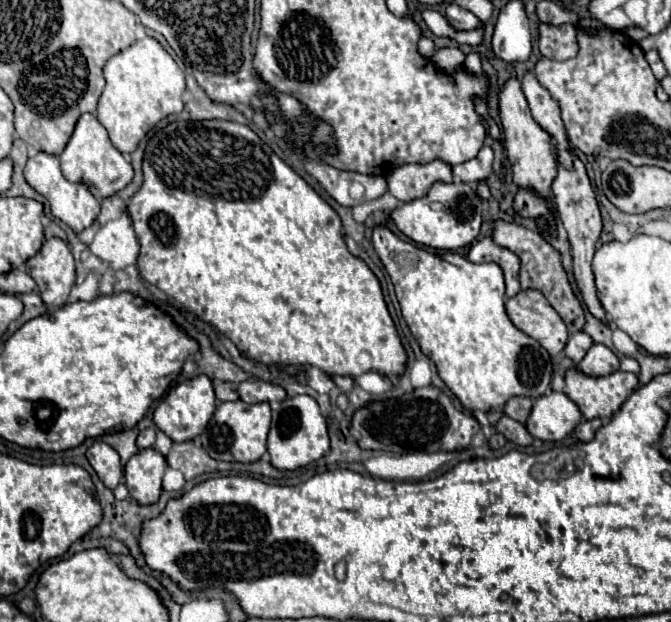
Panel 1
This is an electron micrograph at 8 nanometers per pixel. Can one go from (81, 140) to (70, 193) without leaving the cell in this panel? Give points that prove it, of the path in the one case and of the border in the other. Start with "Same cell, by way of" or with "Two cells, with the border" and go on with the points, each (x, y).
Two cells, with the border (59, 157), (61, 171), (64, 175), (64, 178), (71, 183), (87, 184), (88, 188), (91, 190), (91, 193), (93, 193), (93, 195), (100, 200)

